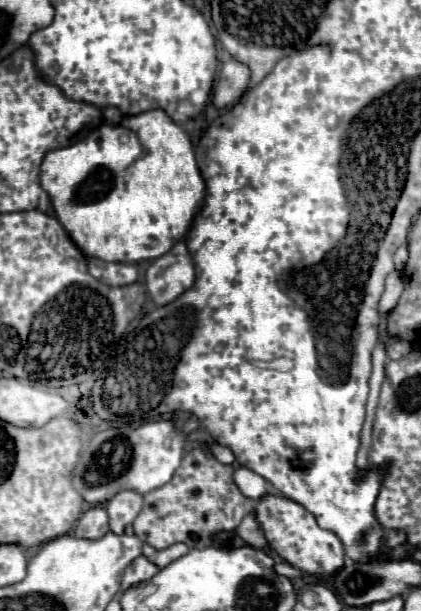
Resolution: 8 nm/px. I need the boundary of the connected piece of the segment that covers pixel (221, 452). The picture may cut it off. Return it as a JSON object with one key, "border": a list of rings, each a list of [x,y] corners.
{"border":[[[215,444],[215,446],[211,446],[211,452],[213,452],[213,456],[219,460],[219,462],[223,462],[223,464],[231,464],[235,458],[233,458],[233,452],[227,448],[227,446],[219,446],[219,444]]]}

